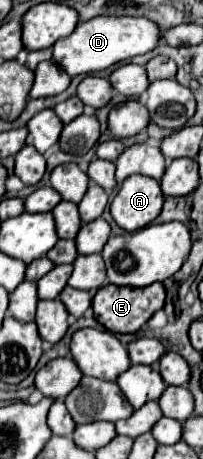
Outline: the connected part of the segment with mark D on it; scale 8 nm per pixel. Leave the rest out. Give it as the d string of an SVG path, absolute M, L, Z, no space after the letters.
M94 17L92 21L78 23L74 33L56 41L52 45L52 59L70 75L86 75L102 71L122 59L142 55L156 47L160 39L160 29L146 17Z

